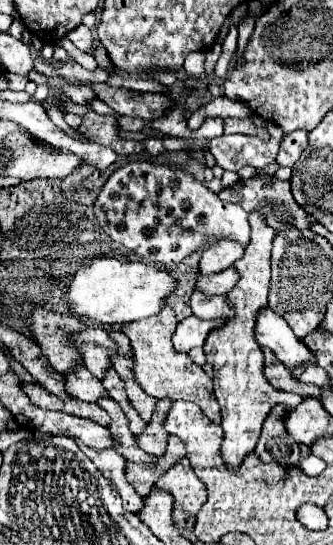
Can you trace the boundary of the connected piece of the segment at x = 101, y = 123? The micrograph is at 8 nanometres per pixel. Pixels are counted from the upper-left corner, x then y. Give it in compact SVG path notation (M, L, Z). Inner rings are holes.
M90 111L88 115L84 115L78 131L84 137L88 137L90 141L110 147L112 151L116 151L122 157L144 153L142 143L134 143L134 141L126 141L126 139L118 137L118 123L114 117L106 117L106 115L98 115L98 113Z

